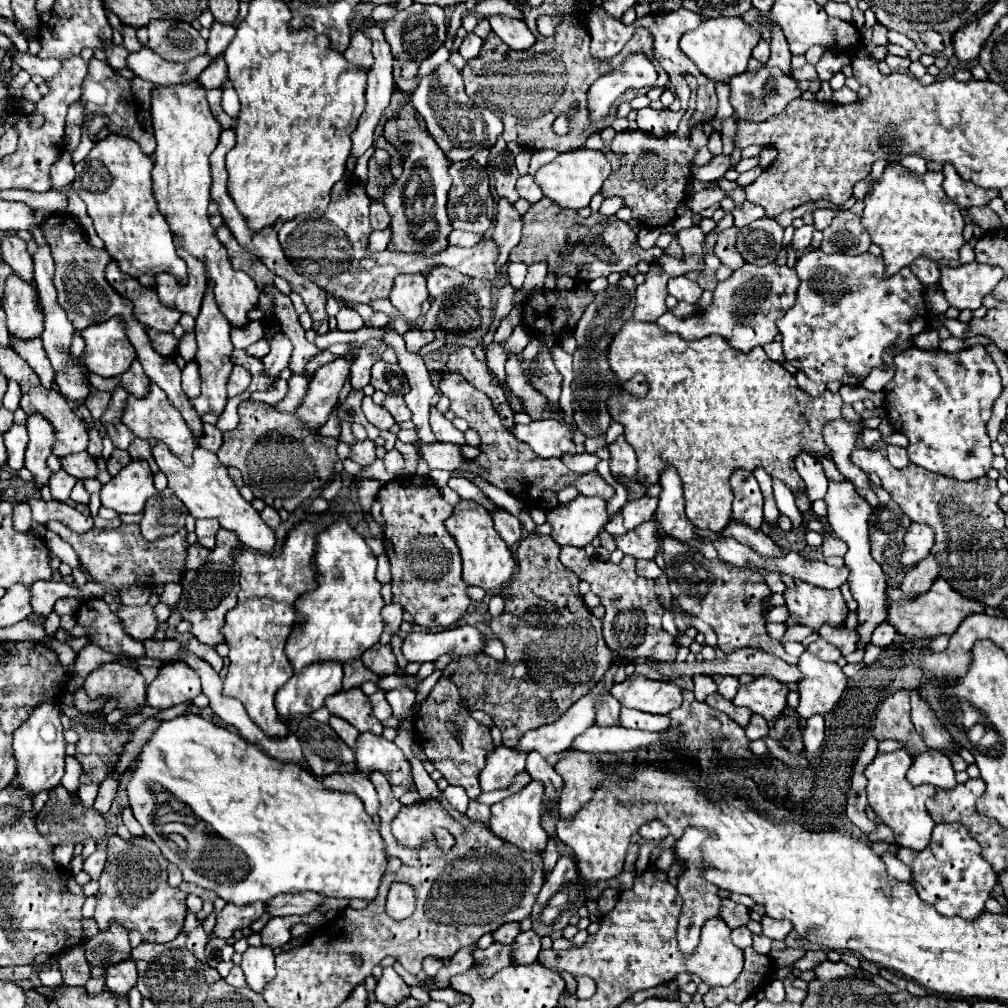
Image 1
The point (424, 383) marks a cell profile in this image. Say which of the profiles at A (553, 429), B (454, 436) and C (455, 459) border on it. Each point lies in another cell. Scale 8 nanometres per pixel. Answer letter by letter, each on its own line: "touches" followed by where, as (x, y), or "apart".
A: apart
B: touches (430, 426)
C: touches (428, 442)

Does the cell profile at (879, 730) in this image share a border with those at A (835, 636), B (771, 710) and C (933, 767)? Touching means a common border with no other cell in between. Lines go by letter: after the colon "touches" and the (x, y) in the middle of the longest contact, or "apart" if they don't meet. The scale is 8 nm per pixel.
A: apart
B: apart
C: touches (920, 752)

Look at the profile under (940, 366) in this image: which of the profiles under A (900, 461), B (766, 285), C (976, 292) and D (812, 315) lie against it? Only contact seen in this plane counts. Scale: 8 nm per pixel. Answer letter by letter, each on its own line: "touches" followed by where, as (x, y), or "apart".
A: touches (907, 455)
B: apart
C: apart
D: touches (904, 350)

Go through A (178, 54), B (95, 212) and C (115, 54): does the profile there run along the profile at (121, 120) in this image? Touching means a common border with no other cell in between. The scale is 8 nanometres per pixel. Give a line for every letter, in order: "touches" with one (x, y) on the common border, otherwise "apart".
A: apart
B: touches (133, 140)
C: touches (111, 66)

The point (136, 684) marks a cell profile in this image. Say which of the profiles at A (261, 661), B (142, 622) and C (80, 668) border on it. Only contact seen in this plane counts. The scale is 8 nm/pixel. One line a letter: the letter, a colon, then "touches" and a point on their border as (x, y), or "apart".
A: apart
B: apart
C: touches (99, 665)

